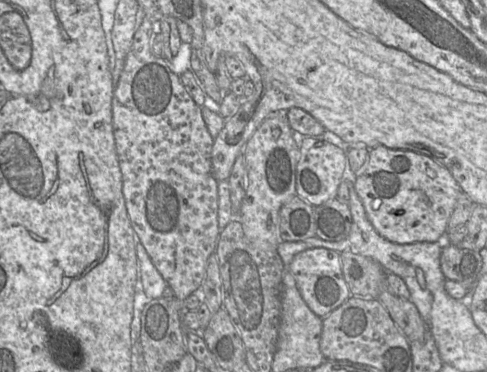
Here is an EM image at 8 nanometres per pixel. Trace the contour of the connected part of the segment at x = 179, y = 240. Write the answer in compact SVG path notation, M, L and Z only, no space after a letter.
M144 16L113 92L113 137L130 225L152 263L173 290L174 297L183 302L191 294L199 293L207 261L215 252L220 234L218 182L211 166L214 139L204 123L201 107L188 94L180 77L170 70L164 58L152 54L152 36L152 21Z

